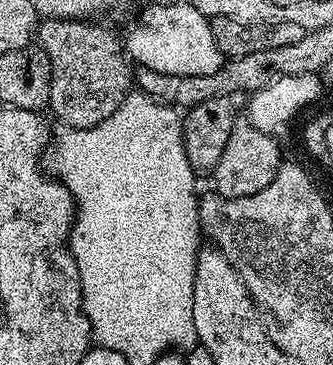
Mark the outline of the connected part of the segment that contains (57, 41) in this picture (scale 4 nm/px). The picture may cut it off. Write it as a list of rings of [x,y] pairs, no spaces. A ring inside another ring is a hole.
[[[44,20],[38,28],[38,44],[50,58],[50,98],[48,108],[70,128],[93,128],[98,126],[118,106],[124,104],[128,93],[134,88],[134,68],[127,55],[122,51],[122,40],[115,36],[105,25],[90,20]]]

